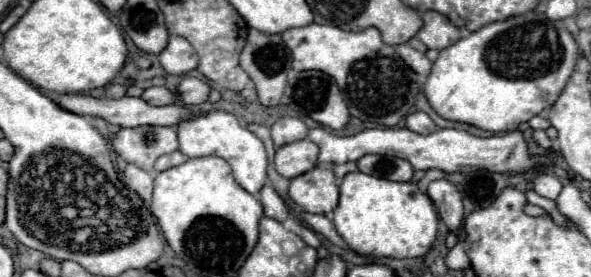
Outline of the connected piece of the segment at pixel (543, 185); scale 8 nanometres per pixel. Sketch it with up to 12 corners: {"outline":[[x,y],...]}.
{"outline":[[548,173],[534,179],[534,191],[542,197],[556,199],[562,183]]}

